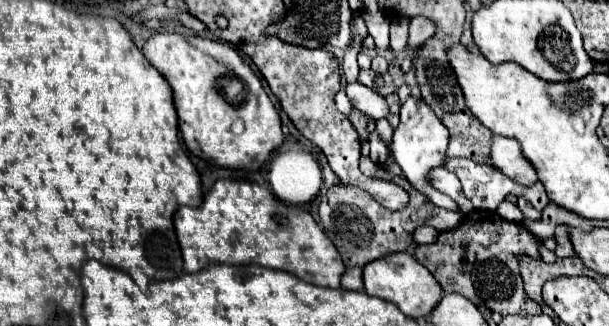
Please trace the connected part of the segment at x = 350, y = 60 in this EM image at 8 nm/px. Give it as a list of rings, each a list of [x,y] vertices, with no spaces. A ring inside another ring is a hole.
[[[348,48],[346,54],[344,54],[342,70],[344,70],[344,76],[346,76],[348,82],[356,82],[358,72],[360,72],[360,68],[358,68],[358,64],[356,64],[356,54],[358,54],[356,48]]]

